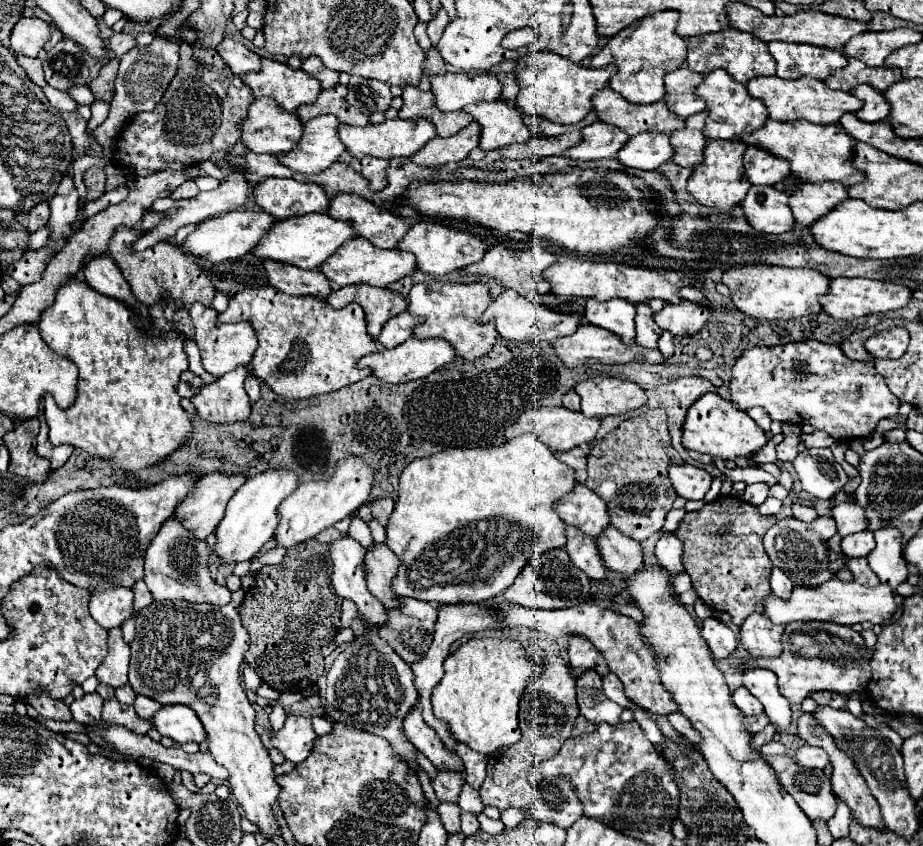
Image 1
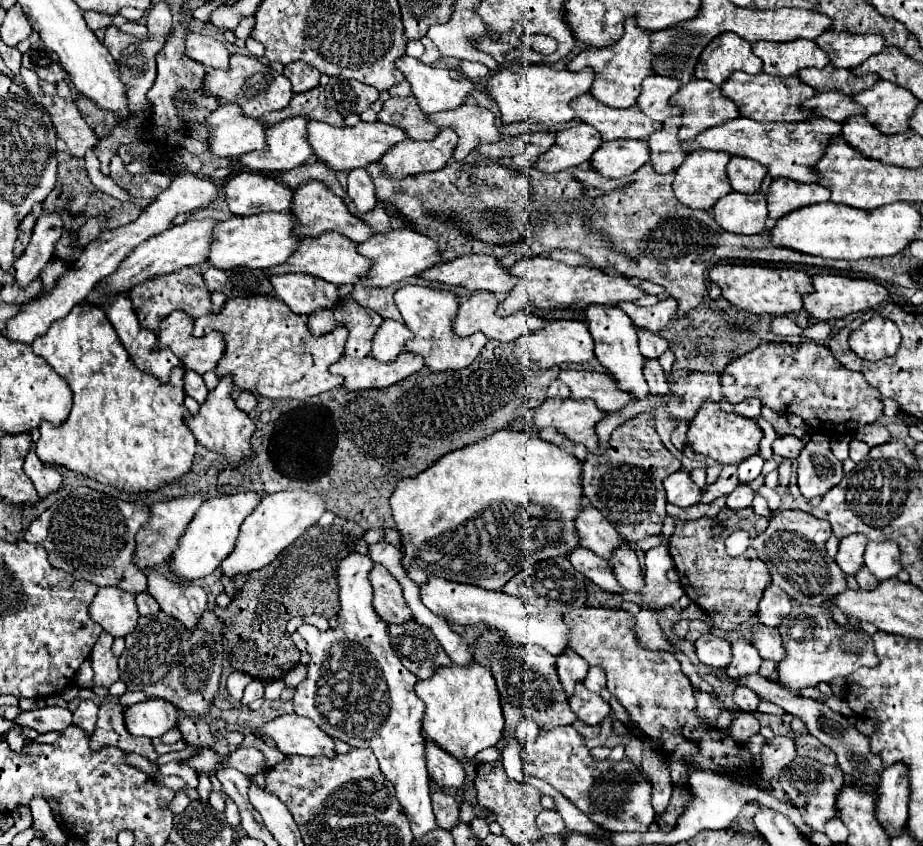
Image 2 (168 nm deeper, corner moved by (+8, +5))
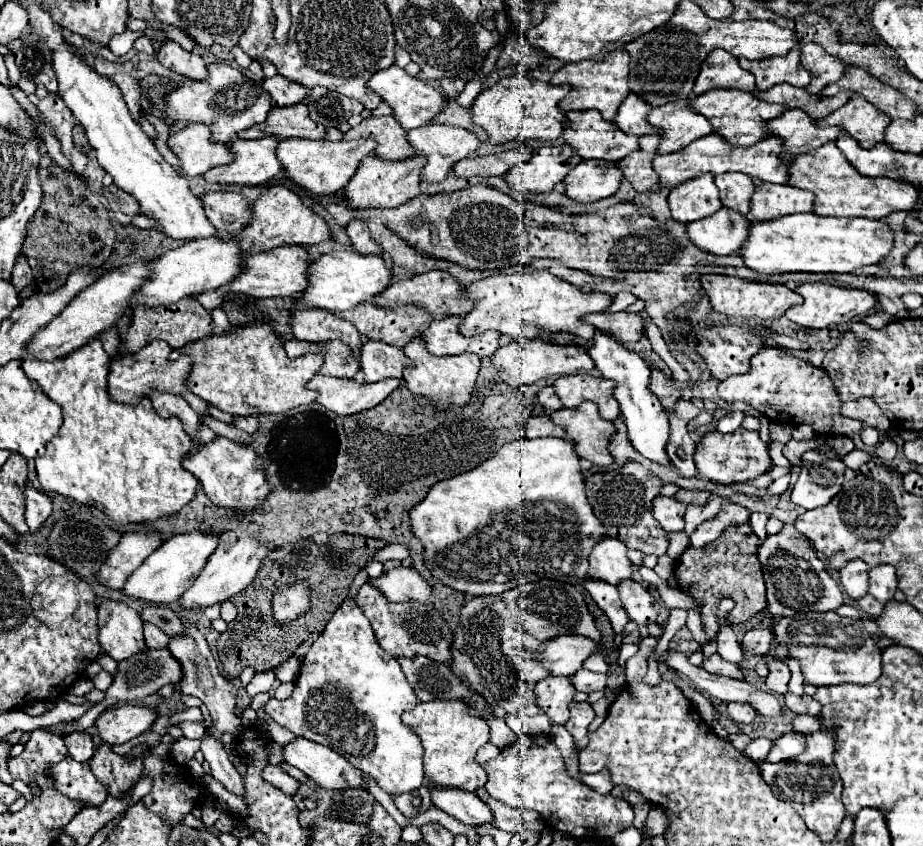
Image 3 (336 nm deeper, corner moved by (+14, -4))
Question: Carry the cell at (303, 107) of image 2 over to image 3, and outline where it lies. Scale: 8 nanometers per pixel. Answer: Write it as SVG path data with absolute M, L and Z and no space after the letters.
M294 104L294 106L286 106L286 108L272 108L266 122L260 124L260 130L266 136L274 136L278 140L284 140L284 138L322 140L324 138L324 126L310 120L304 104Z

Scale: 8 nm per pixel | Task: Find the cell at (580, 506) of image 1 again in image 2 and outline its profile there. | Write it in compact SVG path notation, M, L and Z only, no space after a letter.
M584 505L574 523L580 545L594 551L602 559L610 559L612 549L616 549L616 545L622 543L620 535L616 535L616 529L592 505Z

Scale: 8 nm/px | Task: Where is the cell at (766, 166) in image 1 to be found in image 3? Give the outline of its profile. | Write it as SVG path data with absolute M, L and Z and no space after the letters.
M732 172L732 174L722 174L716 176L716 186L720 190L720 202L722 206L746 216L750 210L750 196L754 194L754 184L750 176L742 176L742 172Z

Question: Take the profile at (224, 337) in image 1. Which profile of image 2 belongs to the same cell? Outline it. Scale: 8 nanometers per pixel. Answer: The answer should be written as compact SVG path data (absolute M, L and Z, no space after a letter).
M172 311L160 325L158 341L160 345L170 347L174 355L184 363L184 367L204 375L206 371L218 367L218 361L224 357L226 339L220 331L212 331L204 337L194 337L192 327L194 319L186 311Z

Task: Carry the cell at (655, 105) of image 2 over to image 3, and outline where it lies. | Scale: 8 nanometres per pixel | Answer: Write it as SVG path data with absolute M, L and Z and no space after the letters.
M628 94L628 98L620 104L612 122L626 134L634 134L634 136L654 134L654 128L650 128L650 124L646 124L646 116L650 110L652 110L652 106L646 104L640 96Z

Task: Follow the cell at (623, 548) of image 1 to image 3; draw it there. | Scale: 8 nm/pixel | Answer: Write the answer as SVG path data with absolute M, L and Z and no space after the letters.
M626 580L618 586L618 592L620 592L620 600L622 600L630 620L634 620L640 626L656 622L660 604L644 586L640 586L634 580Z

